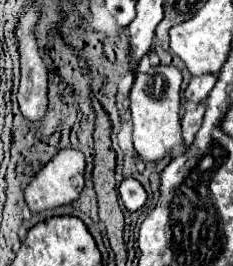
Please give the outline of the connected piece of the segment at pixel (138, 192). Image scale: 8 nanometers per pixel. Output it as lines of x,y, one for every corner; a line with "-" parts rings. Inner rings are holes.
124,178
124,180
120,182
118,192
120,192
120,196
122,196
124,206
126,206
130,212
136,212
136,210
142,208
144,202
146,202
146,190
142,188
142,184
140,184
136,178

